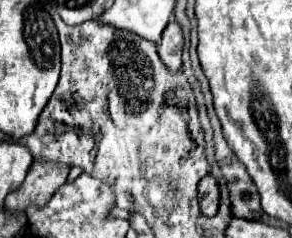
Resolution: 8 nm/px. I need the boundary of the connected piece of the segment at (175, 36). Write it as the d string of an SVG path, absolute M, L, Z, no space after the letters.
M171 21L165 31L163 31L163 37L161 37L161 43L157 47L159 51L159 57L163 61L163 65L171 71L177 71L181 67L181 49L183 49L183 33L181 33L181 27Z

